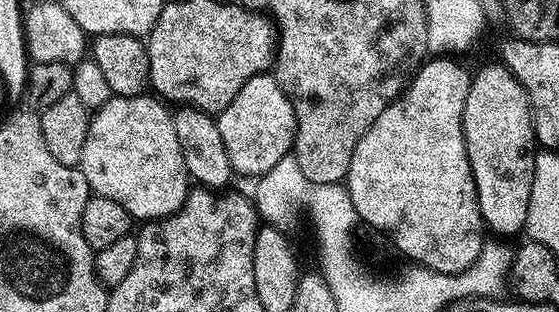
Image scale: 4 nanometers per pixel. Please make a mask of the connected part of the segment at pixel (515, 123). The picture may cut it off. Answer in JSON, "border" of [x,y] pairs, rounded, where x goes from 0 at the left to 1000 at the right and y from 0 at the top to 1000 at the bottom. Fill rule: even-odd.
{"border":[[[873,205],[848,231],[830,330],[826,417],[868,721],[902,756],[936,747],[948,596],[955,596],[962,426],[952,391],[952,330],[907,205]]]}

